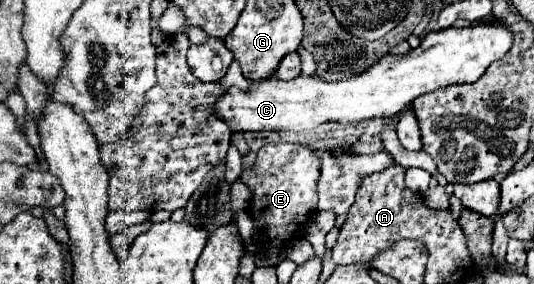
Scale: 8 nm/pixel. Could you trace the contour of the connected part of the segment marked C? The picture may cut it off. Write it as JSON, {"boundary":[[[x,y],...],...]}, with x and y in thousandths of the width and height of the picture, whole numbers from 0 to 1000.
{"boundary":[[[899,81],[865,102],[831,102],[801,116],[787,165],[760,194],[723,194],[678,264],[640,285],[599,285],[588,271],[554,271],[524,285],[517,271],[476,292],[464,320],[427,306],[404,356],[404,398],[434,461],[581,461],[610,426],[670,433],[682,419],[730,412],[764,377],[779,342],[850,292],[888,292],[910,236],[940,208],[959,165],[959,109],[948,81]]]}

